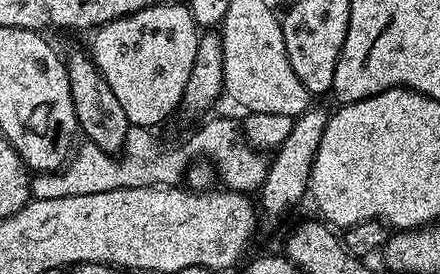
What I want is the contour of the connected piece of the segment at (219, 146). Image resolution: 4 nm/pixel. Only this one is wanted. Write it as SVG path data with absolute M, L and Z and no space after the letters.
M212 118L201 121L185 146L167 150L152 139L153 131L146 126L129 125L124 141L122 159L107 154L94 143L85 141L73 153L69 163L59 172L40 172L31 179L32 198L54 200L58 196L90 196L90 192L110 192L123 186L180 186L194 160L211 164L219 178L229 190L256 192L268 175L269 159L252 146L244 136L241 123L232 118Z

